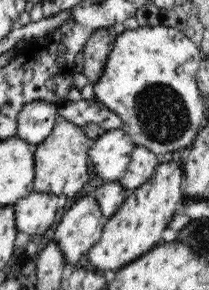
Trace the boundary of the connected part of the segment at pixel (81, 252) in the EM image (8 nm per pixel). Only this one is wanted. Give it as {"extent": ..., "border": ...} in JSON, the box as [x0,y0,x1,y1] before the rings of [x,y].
{"extent":[54,194,108,270],"border":[[[92,194],[91,197],[83,197],[83,199],[75,200],[75,203],[63,215],[61,223],[55,229],[54,239],[59,244],[61,252],[65,254],[65,262],[67,263],[68,270],[84,264],[89,249],[92,249],[94,244],[100,241],[107,220],[108,218],[103,216],[102,209]]]}

